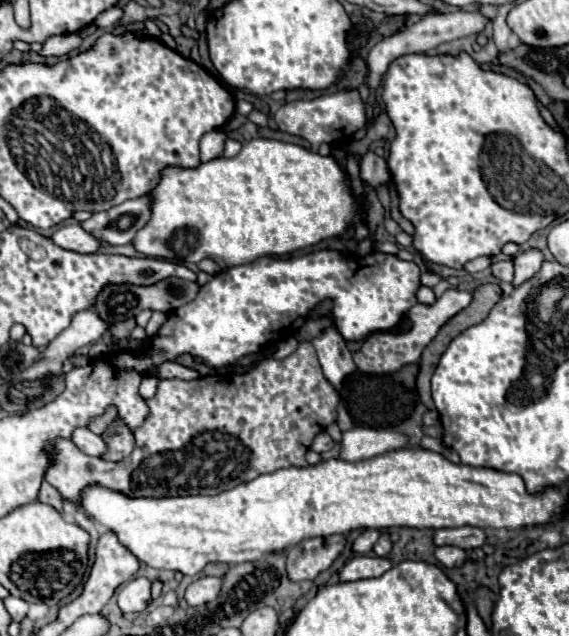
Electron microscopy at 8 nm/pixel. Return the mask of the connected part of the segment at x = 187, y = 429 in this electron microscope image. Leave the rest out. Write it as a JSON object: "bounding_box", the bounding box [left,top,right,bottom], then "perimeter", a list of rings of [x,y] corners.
{"bounding_box":[45,342,339,502],"perimeter":[[[303,342],[283,362],[267,358],[257,368],[243,374],[215,374],[189,382],[179,378],[159,380],[155,396],[147,400],[149,418],[145,418],[145,422],[135,430],[139,434],[139,442],[129,458],[121,462],[105,462],[83,454],[69,438],[57,438],[49,446],[49,450],[55,452],[51,454],[45,480],[55,486],[63,498],[73,502],[79,502],[81,490],[93,482],[121,490],[129,496],[213,496],[279,468],[307,466],[305,454],[313,438],[329,424],[337,422],[337,404],[339,396],[325,380],[313,344]]]}

